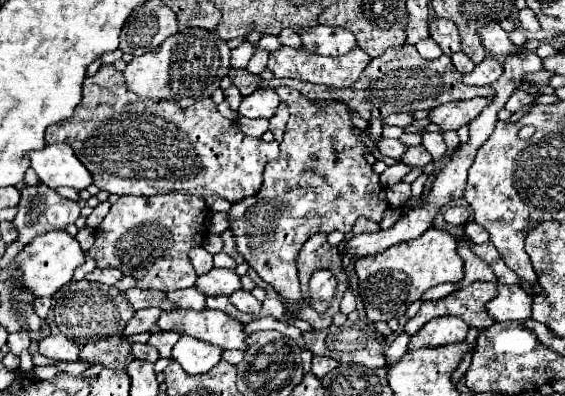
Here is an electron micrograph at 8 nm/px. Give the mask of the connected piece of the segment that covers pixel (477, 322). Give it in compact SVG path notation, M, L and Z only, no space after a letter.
M473 282L471 286L457 290L453 294L449 294L447 298L441 300L427 300L423 302L423 306L419 308L419 312L407 320L405 324L405 332L409 336L413 336L417 330L421 330L431 318L437 316L457 316L463 322L467 322L469 326L475 328L489 328L495 320L489 318L489 314L483 310L485 302L489 298L493 298L497 294L495 284L491 282Z

